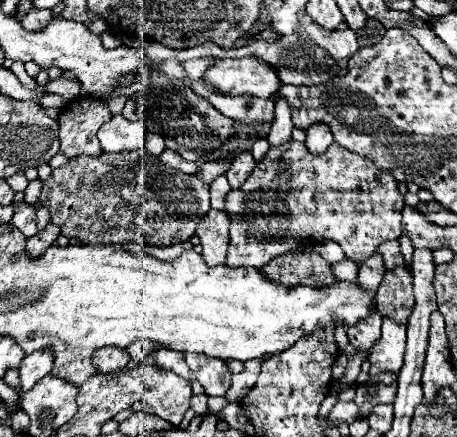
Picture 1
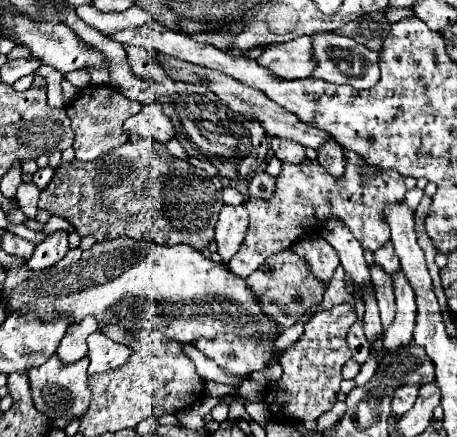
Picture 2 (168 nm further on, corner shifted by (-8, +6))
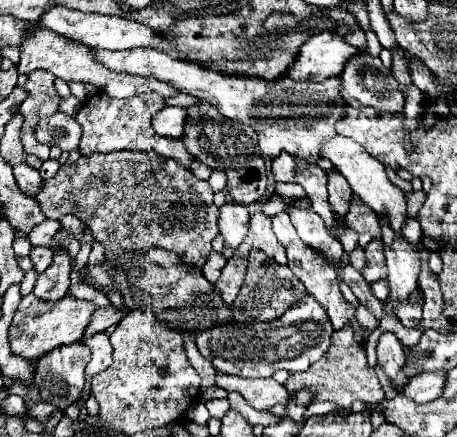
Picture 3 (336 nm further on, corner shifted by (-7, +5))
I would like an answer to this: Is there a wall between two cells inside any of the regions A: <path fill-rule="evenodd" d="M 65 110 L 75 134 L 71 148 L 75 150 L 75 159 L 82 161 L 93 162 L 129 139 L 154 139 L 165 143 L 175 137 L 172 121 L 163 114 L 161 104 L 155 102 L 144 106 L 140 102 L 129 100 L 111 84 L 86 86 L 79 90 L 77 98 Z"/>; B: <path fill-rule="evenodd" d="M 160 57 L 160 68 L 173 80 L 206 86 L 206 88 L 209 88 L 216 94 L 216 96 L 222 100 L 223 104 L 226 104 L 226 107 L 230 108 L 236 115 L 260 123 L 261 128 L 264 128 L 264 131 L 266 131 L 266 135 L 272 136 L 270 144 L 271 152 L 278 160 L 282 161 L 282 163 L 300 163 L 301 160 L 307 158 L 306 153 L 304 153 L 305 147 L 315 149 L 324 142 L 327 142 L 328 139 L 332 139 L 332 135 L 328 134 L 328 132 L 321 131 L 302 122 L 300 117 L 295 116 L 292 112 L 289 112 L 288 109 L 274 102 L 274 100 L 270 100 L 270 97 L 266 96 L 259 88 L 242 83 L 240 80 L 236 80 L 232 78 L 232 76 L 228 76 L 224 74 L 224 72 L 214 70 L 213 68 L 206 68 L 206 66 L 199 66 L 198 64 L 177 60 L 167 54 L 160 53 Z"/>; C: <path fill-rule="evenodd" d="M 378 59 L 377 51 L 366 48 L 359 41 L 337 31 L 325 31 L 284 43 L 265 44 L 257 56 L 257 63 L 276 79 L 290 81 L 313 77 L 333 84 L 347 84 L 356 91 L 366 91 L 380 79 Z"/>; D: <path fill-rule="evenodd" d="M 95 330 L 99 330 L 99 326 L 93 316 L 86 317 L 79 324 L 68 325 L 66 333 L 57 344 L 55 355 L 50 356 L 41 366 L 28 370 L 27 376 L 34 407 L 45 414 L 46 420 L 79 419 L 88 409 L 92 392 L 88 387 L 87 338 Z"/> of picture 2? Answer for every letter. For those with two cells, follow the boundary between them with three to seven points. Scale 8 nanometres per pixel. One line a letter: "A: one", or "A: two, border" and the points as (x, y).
A: two, border (143, 105), (123, 122), (122, 130), (129, 138)
B: two, border (272, 137), (282, 136), (295, 140), (304, 147)
C: two, border (311, 37), (311, 54), (314, 60), (311, 76)
D: two, border (55, 354), (62, 363), (70, 363), (84, 356), (86, 357)

